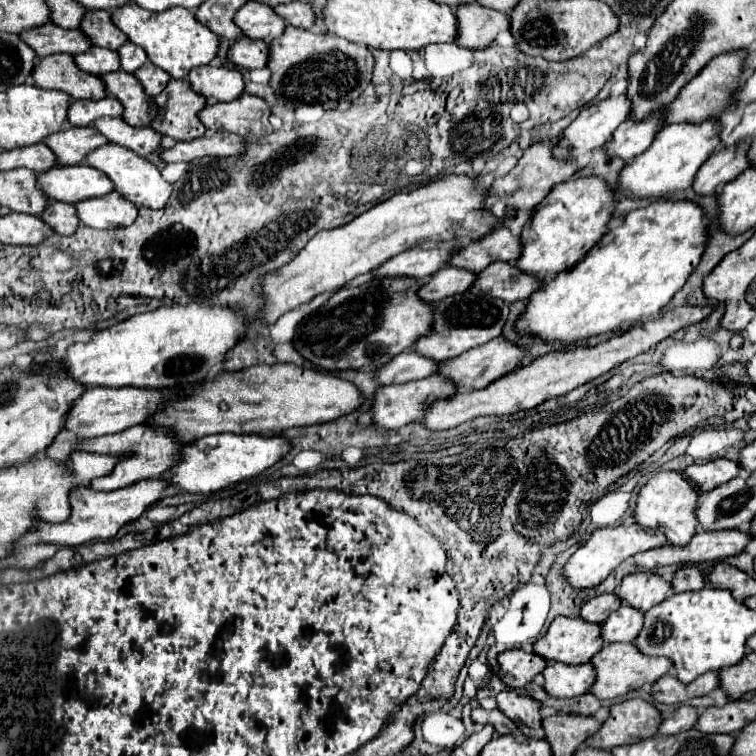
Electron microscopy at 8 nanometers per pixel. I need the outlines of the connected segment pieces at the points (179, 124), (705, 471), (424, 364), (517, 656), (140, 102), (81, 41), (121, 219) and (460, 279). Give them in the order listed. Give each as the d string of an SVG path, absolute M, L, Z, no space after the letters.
M171 80L167 84L169 100L161 116L161 134L175 140L195 140L207 132L199 120L199 112L207 106L203 94L195 94L187 80Z
M715 458L709 460L705 464L691 464L689 468L683 470L685 478L693 482L693 486L701 492L709 492L717 486L721 486L723 482L735 478L739 474L741 466L737 460L729 460L729 458Z
M403 352L403 354L397 354L391 362L375 368L373 380L381 386L401 384L401 382L411 382L411 380L431 376L435 372L437 372L435 360L415 354L415 352Z
M521 648L505 650L497 660L501 666L501 678L509 688L527 686L547 666L547 662L543 662L543 658L537 658L535 652L525 652Z
M117 70L103 74L101 80L105 82L107 92L113 94L117 100L121 100L121 104L125 106L123 114L125 122L129 122L131 126L151 126L151 122L155 120L153 100L141 88L141 82L133 74Z
M53 22L27 30L21 34L21 38L39 54L39 58L57 54L57 52L81 54L83 50L91 48L87 38L83 38L83 30L79 30L79 28L63 30L61 26L55 26Z
M115 192L77 202L75 208L77 208L77 216L81 224L89 228L97 228L97 230L131 226L139 214L137 206L131 206L127 198L119 198L119 194Z
M445 266L443 270L437 270L429 280L421 280L421 288L417 290L417 294L425 302L437 302L447 296L463 294L475 282L475 278L475 272Z

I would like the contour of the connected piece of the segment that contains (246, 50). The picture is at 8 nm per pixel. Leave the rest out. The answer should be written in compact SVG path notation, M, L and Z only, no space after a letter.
M241 38L229 50L231 60L247 70L267 66L267 42L255 42L255 38Z

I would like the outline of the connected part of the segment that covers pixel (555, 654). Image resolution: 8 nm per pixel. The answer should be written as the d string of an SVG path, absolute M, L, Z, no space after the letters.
M559 616L551 622L547 634L535 642L533 650L547 660L585 664L603 648L603 644L603 638L599 638L599 624L587 622L581 616Z

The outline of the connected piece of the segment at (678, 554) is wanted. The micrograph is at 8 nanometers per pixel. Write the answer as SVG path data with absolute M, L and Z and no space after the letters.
M715 530L715 532L697 532L687 546L661 546L635 556L637 564L645 570L667 564L699 564L707 560L721 560L735 554L741 554L751 542L749 532L741 530Z

